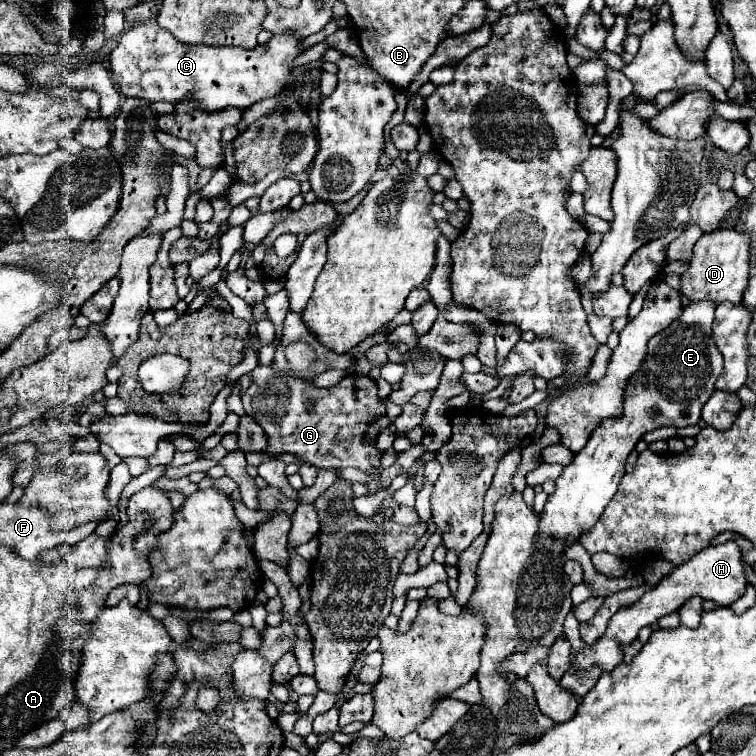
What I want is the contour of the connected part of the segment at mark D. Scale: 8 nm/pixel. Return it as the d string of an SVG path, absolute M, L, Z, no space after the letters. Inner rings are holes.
M719 228L703 234L693 248L691 266L681 276L681 292L689 300L713 300L717 304L729 300L739 304L749 282L749 244L749 234L737 232L735 228Z

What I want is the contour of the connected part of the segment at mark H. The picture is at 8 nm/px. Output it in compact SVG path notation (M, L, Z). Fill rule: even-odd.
M729 540L729 542L721 544L721 546L703 548L701 552L691 556L689 562L677 566L669 576L665 576L657 584L657 588L653 588L651 592L645 592L635 604L625 606L617 614L613 614L611 620L609 620L607 632L593 646L585 646L581 652L577 652L577 656L575 656L577 666L579 668L589 668L589 666L597 664L597 666L601 666L603 670L609 672L623 660L619 644L633 642L643 626L649 626L649 624L657 622L661 616L677 612L693 596L713 600L719 606L729 606L729 604L733 604L735 600L739 600L745 594L747 586L749 586L749 582L747 582L747 576L745 576L743 554L741 554L739 546L735 544L735 540Z

